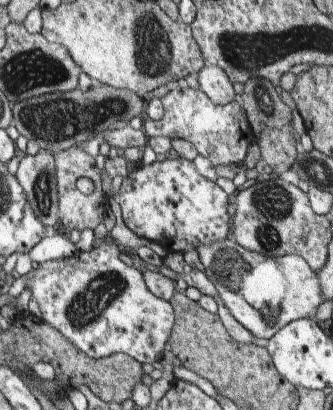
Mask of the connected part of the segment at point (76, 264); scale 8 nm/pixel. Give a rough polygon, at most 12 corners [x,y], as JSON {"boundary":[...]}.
{"boundary":[[114,242],[34,265],[26,288],[84,354],[160,361],[169,301]]}

